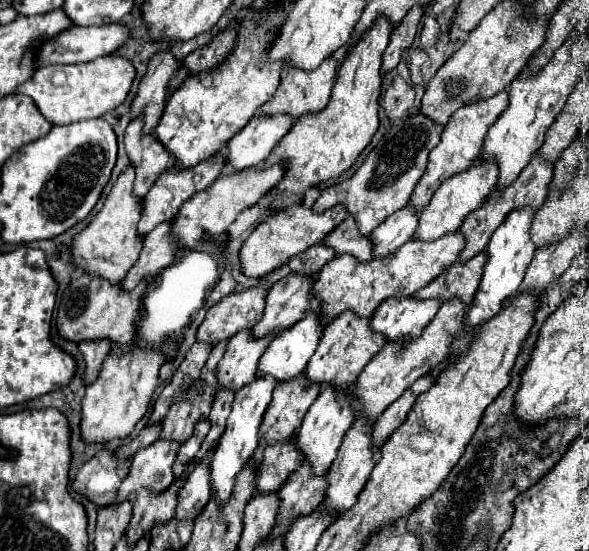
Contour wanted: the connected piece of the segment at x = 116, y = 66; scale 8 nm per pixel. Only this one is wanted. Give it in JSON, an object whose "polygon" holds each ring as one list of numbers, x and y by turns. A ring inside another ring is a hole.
{"polygon":[[101,56,85,64,69,66,39,66,31,80,19,84,17,94,31,96,35,106,51,124,73,124,85,118,99,118,105,112,117,108,135,78,135,68,129,60,119,56]]}

